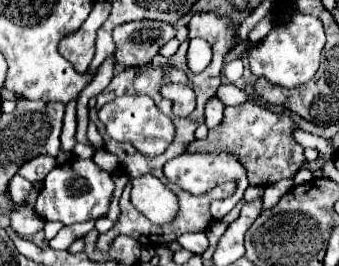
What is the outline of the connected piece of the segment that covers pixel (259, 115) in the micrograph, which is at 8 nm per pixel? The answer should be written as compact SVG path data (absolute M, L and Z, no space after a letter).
M256 103L226 107L222 123L210 129L206 139L188 145L186 153L232 153L244 165L246 177L252 187L268 187L280 179L292 179L306 163L302 153L304 149L292 139L292 129L294 121L290 117L272 113Z

